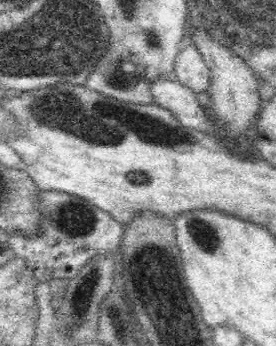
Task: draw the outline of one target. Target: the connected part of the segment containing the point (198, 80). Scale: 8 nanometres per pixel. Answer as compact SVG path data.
M185 42L183 50L179 50L175 60L175 76L181 84L191 88L193 92L205 92L211 82L209 66L205 64L201 52L191 42Z

